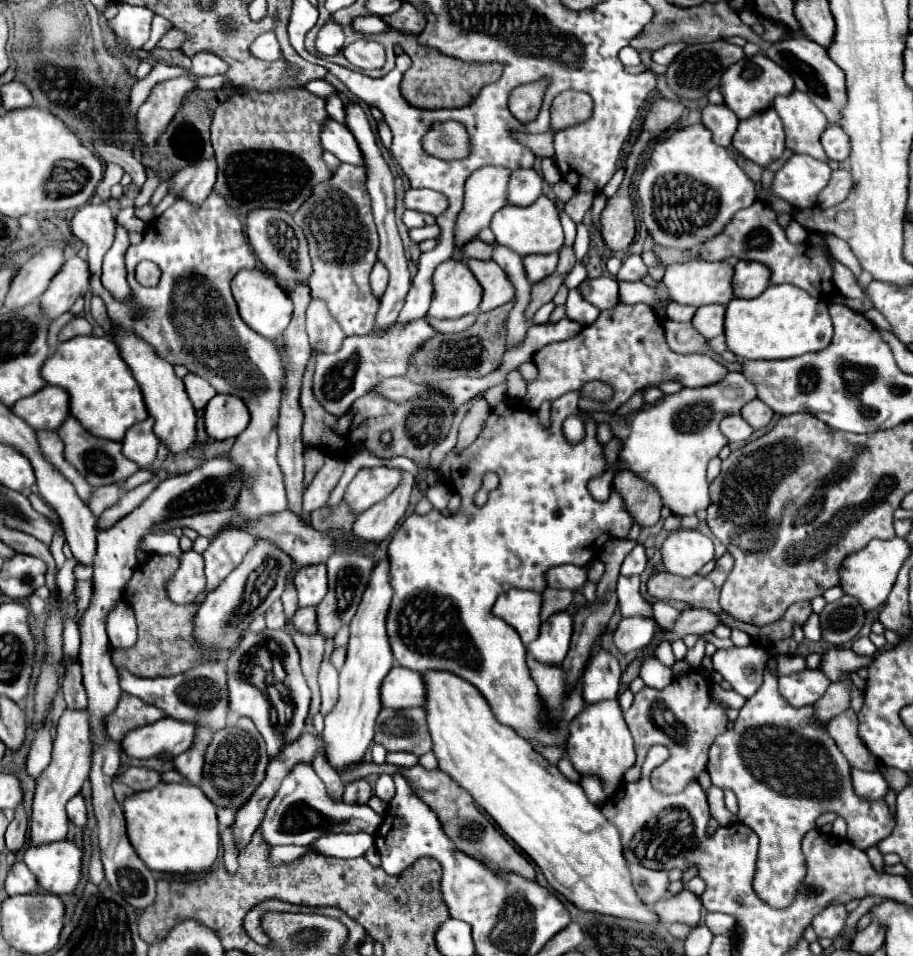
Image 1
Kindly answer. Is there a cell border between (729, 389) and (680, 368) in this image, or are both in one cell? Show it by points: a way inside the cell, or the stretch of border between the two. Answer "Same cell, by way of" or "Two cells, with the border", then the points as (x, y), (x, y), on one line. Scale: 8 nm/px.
Two cells, with the border (684, 387), (701, 388), (704, 386), (711, 386), (712, 384), (717, 384), (723, 382), (725, 375), (728, 375), (729, 372)

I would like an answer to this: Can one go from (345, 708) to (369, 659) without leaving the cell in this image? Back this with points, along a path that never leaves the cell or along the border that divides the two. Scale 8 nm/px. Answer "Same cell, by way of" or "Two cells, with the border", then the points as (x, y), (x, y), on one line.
Same cell, by way of (360, 684)

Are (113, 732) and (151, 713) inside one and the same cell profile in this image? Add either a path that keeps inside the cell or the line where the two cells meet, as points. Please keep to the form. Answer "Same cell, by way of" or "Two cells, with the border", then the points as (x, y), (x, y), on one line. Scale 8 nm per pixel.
Same cell, by way of (140, 713)

